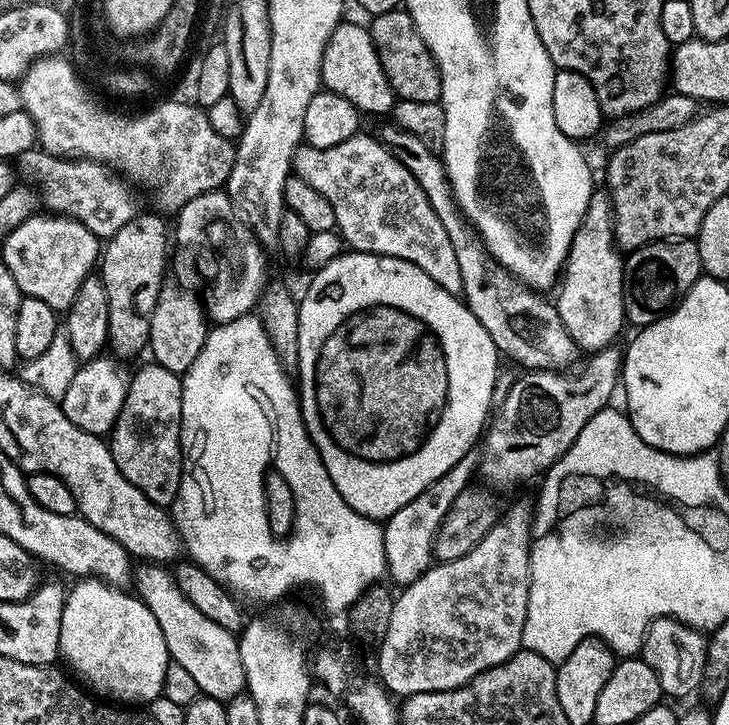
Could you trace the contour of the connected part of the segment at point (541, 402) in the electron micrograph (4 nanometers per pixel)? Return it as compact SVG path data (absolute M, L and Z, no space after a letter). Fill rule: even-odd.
M616 346L600 349L589 355L588 361L577 363L567 370L528 370L517 380L513 379L508 385L506 398L499 401L498 409L487 425L482 438L482 448L478 456L478 476L489 489L512 488L519 480L528 480L531 476L539 477L548 471L556 461L570 450L570 446L582 434L582 426L594 414L609 407L612 391L617 391L622 380L622 352Z

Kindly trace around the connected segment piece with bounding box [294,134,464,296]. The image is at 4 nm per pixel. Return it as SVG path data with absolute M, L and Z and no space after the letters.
M364 135L351 136L329 148L297 148L295 175L310 182L334 206L336 228L349 249L402 258L430 274L451 296L460 296L464 291L462 270L458 270L458 258L454 246L450 246L446 226L434 214L434 206L430 206L414 174L375 135Z

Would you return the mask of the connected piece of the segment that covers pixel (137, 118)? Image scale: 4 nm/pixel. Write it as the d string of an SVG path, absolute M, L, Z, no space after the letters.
M57 54L35 60L18 84L20 103L23 111L36 124L38 144L43 151L66 160L93 160L107 164L109 168L127 177L133 185L145 184L148 188L156 188L155 207L165 208L160 210L168 214L175 213L186 202L202 194L223 189L227 185L228 175L236 161L236 144L222 138L222 134L210 126L205 109L192 102L183 104L180 100L156 104L133 116L128 112L119 112L116 108L107 108L102 101L96 100L94 93L88 92L87 86L76 77L75 70L64 58Z

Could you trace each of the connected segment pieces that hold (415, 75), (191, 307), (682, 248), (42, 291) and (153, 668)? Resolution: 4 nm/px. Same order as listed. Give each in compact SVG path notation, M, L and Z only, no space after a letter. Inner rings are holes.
M398 7L386 14L371 17L370 31L386 78L397 97L410 102L439 101L440 71L436 59L433 58L426 42L422 40L422 34L418 34L408 11Z
M165 286L158 294L158 302L150 318L148 348L152 352L151 359L158 366L166 366L166 370L183 374L188 371L194 358L198 358L210 331L210 321L203 303L197 297L195 300L191 291L180 286L175 287Z
M695 239L657 240L655 244L644 244L627 253L624 260L624 315L629 325L643 326L661 320L679 304L680 299L688 293L690 286L700 279L702 269L698 258L698 246Z
M37 214L26 218L4 241L2 262L14 274L21 293L30 298L39 298L58 314L74 302L78 286L87 276L93 275L102 256L102 244L98 237L82 222L59 214Z
M80 578L73 584L76 585L69 587L64 597L60 656L68 659L69 666L80 675L79 683L91 689L97 697L112 702L129 700L132 706L151 704L154 698L163 693L166 666L170 662L158 618L154 618L154 614L150 614L150 610L141 605L139 596L131 591L114 588L95 578Z

